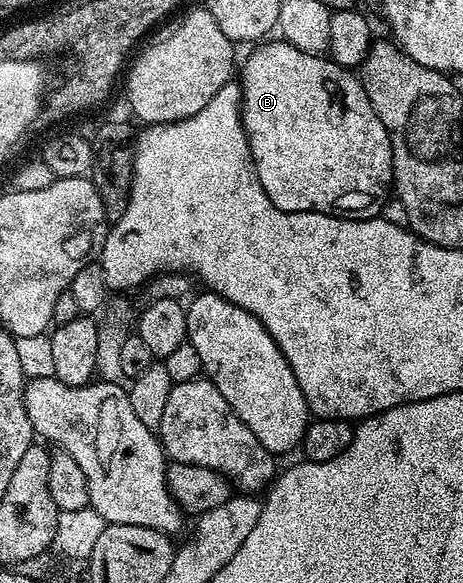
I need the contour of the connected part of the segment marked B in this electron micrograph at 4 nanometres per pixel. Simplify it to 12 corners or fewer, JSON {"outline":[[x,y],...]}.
{"outline":[[285,41],[241,64],[272,205],[379,214],[390,138],[353,70]]}

